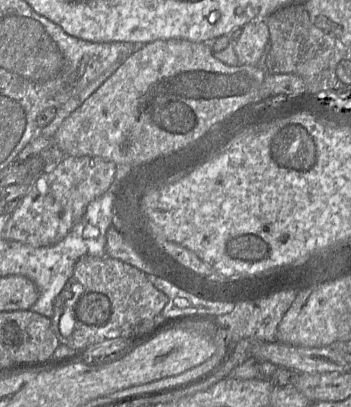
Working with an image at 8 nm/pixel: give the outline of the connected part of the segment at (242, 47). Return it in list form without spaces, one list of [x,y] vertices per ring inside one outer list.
[[[252,20],[244,25],[234,46],[239,65],[258,66],[269,42],[269,36],[265,20]]]

